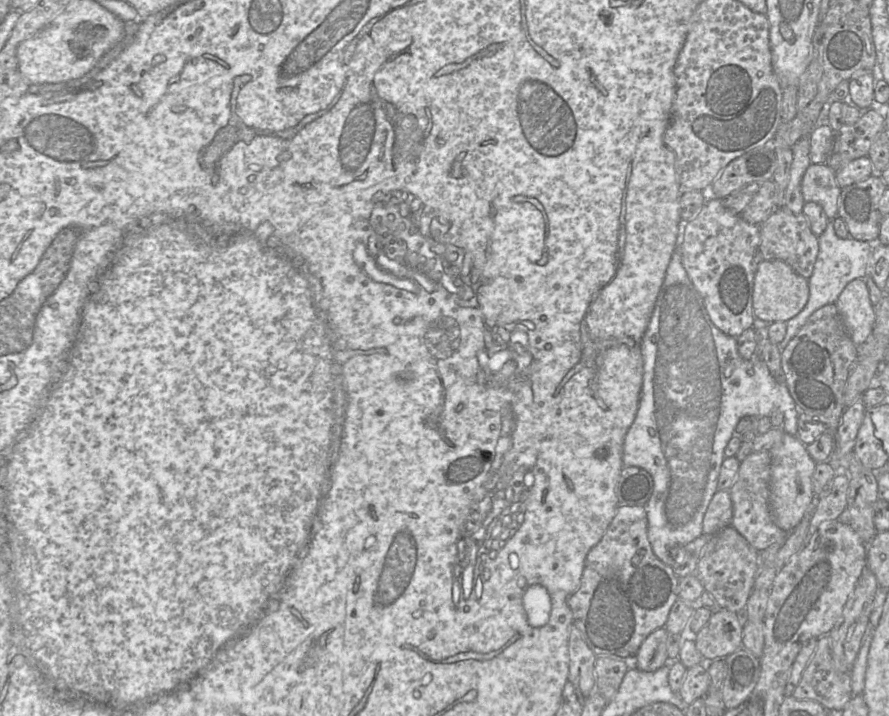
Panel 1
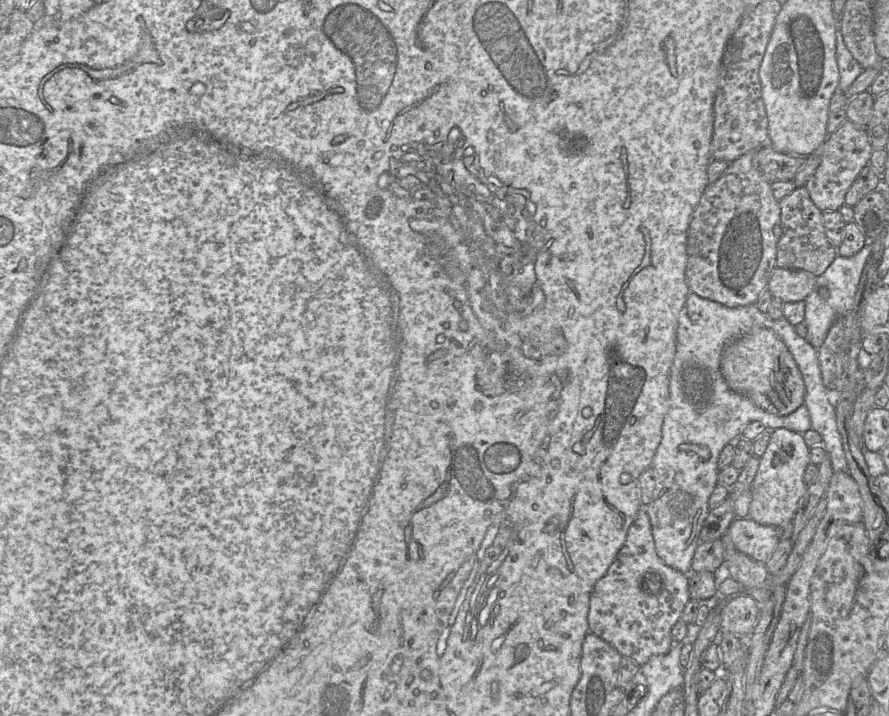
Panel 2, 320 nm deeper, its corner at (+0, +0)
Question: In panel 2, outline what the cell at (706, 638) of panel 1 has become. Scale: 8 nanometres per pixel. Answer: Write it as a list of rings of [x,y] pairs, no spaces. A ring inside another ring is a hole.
[[[737,594],[721,608],[720,633],[732,633],[747,639],[759,617],[756,601],[747,594]]]

